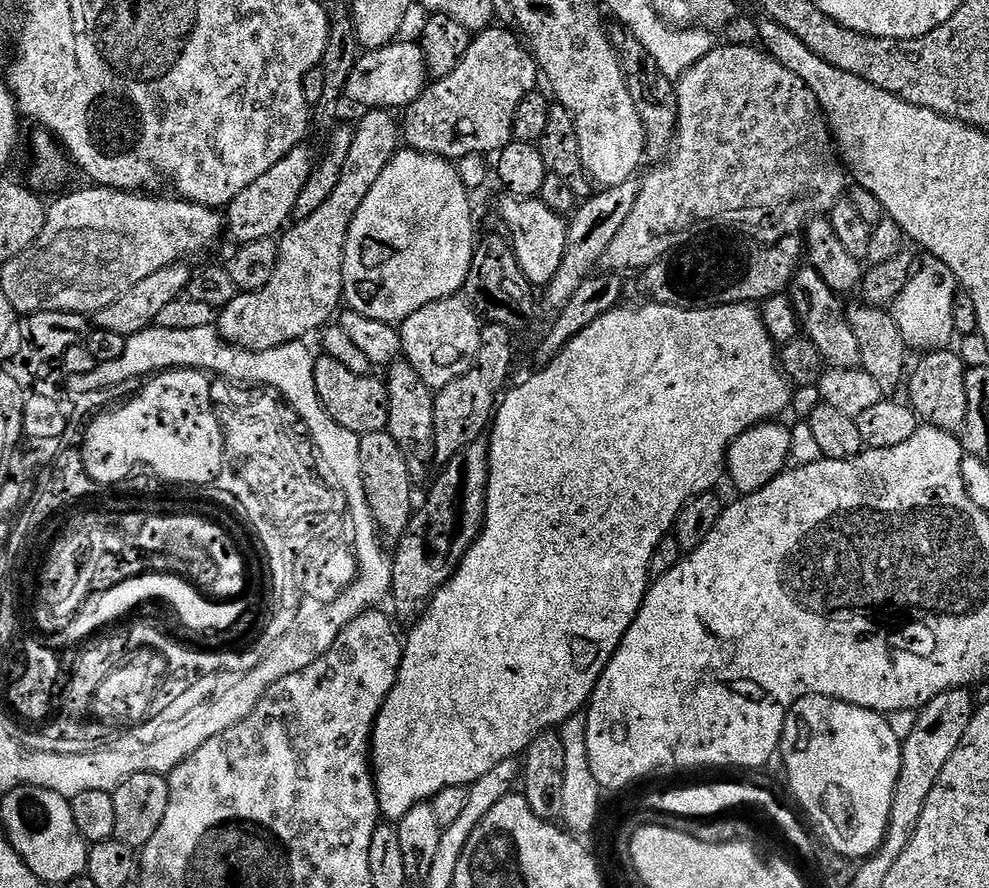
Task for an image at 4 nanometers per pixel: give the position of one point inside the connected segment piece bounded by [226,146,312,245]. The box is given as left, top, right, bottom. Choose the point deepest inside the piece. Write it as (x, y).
(257, 213)

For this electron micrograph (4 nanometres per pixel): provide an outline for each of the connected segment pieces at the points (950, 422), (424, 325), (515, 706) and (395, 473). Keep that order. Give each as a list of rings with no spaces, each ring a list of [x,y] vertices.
[[[956,350],[929,352],[923,359],[906,384],[910,407],[925,425],[941,428],[944,432],[959,433],[959,428],[968,420],[968,380],[964,377],[964,359]]]
[[[462,298],[439,300],[418,310],[399,325],[400,351],[407,364],[422,378],[422,382],[426,382],[428,388],[439,390],[450,386],[450,382],[462,378],[476,364],[482,343],[480,328],[482,329],[482,321],[465,300]]]
[[[578,334],[567,344],[550,364],[545,364],[529,378],[525,384],[520,384],[512,393],[499,401],[494,413],[494,423],[490,428],[490,443],[488,446],[488,497],[486,498],[486,514],[484,515],[484,529],[480,532],[479,538],[472,543],[472,548],[464,555],[464,561],[460,563],[458,571],[452,575],[451,580],[437,592],[436,597],[431,600],[428,607],[424,609],[422,615],[411,625],[412,633],[406,636],[403,641],[404,657],[398,670],[398,678],[394,690],[390,692],[382,710],[376,719],[376,725],[372,731],[372,770],[376,778],[376,793],[378,794],[378,806],[381,817],[388,822],[399,822],[403,816],[410,814],[414,806],[431,801],[431,796],[436,796],[439,792],[444,792],[447,788],[460,788],[471,786],[475,780],[490,774],[496,764],[501,764],[507,760],[519,757],[528,751],[542,733],[549,730],[559,729],[565,722],[574,715],[577,715],[591,701],[592,692],[596,689],[596,683],[600,681],[600,675],[606,670],[612,655],[618,650],[626,630],[634,622],[638,610],[644,605],[644,595],[648,593],[650,579],[648,571],[652,568],[652,559],[656,556],[656,551],[660,548],[660,543],[664,540],[664,535],[671,533],[676,526],[678,514],[685,508],[691,500],[699,496],[709,495],[712,488],[719,482],[720,476],[725,475],[728,462],[728,447],[738,439],[744,432],[740,428],[676,428],[676,404],[668,404],[668,408],[644,408],[644,404],[620,404],[620,396],[616,396],[616,388],[608,388],[608,368],[604,368],[604,376],[600,376],[600,368],[592,368],[588,360],[580,360],[580,348],[584,348],[584,335]]]
[[[387,430],[360,437],[362,454],[362,486],[366,486],[366,502],[374,514],[376,531],[385,541],[398,542],[406,534],[408,523],[412,521],[412,491],[414,485],[410,470],[406,470],[406,458],[398,450],[398,442]]]

